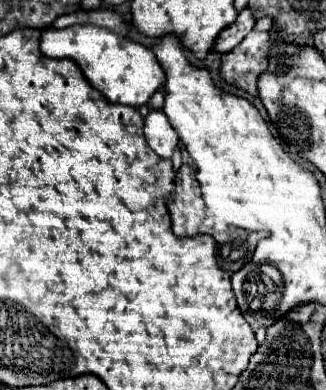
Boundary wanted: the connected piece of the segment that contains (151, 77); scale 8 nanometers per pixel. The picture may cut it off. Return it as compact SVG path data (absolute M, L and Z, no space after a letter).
M69 26L63 30L45 28L41 32L41 52L47 58L69 58L73 60L89 84L103 92L103 96L113 104L125 104L139 108L151 100L151 96L165 84L165 72L155 58L153 50L119 36L107 28L99 26Z

